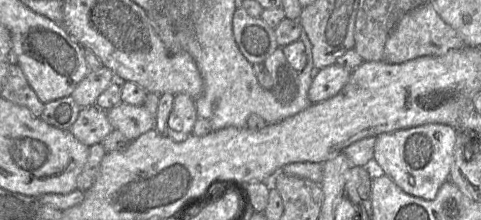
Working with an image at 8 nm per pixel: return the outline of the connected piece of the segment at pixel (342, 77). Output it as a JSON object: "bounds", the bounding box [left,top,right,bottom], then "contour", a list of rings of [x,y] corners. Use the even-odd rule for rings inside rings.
{"bounds":[308,63,351,103],"contour":[[[336,63],[321,69],[308,90],[310,102],[319,103],[338,94],[347,84],[351,72]]]}

